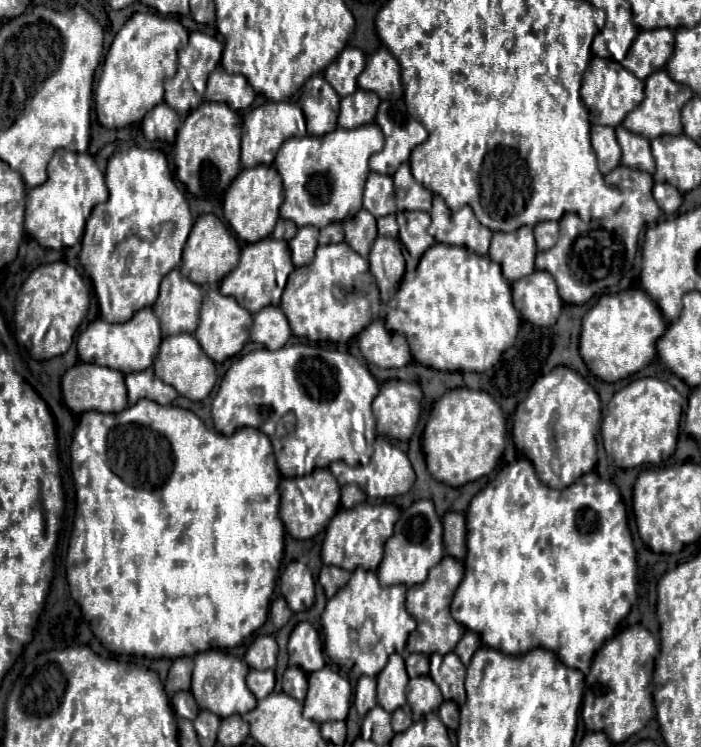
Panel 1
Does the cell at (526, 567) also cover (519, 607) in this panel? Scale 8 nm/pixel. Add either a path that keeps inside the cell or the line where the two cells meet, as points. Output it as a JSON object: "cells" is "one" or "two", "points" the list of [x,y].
{"cells":"one","points":[[526,588]]}

